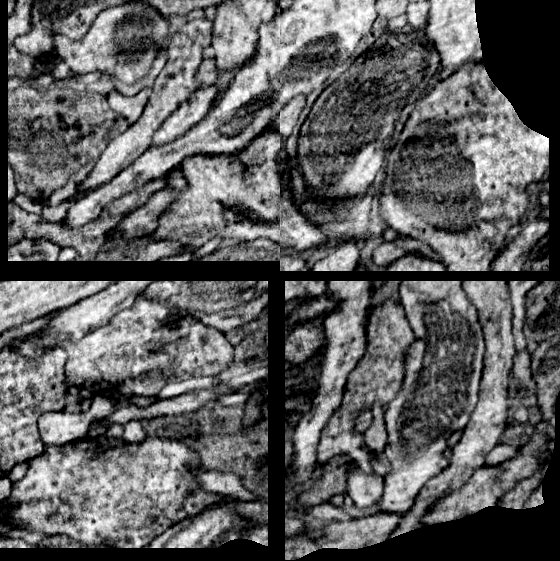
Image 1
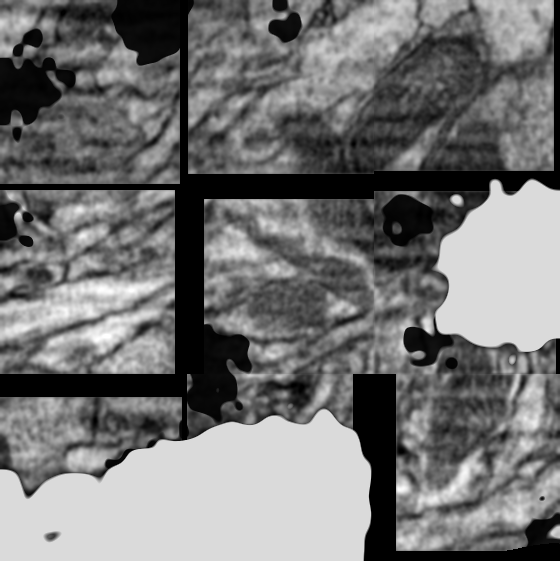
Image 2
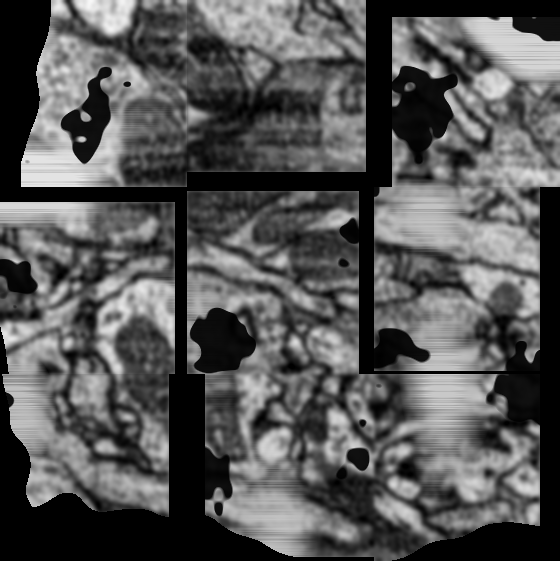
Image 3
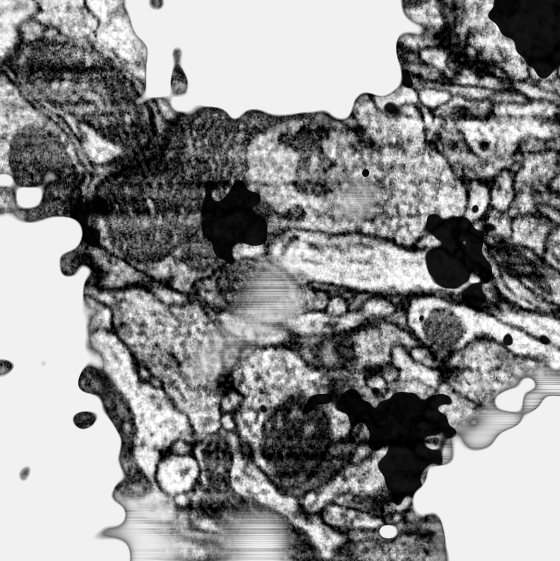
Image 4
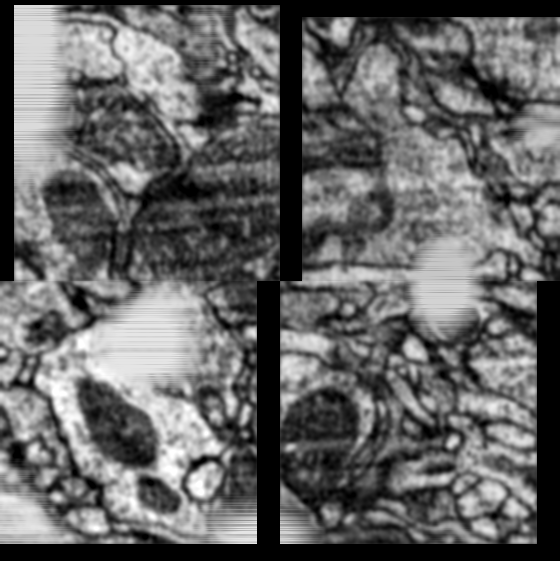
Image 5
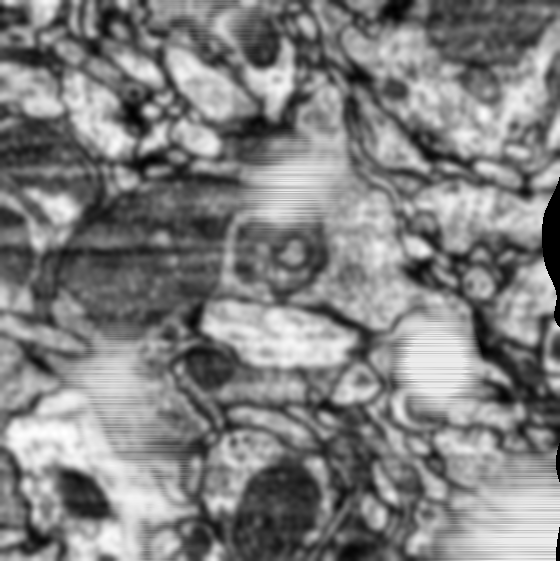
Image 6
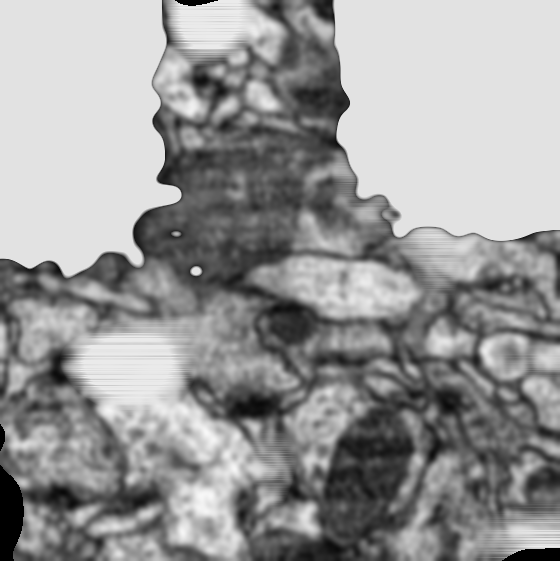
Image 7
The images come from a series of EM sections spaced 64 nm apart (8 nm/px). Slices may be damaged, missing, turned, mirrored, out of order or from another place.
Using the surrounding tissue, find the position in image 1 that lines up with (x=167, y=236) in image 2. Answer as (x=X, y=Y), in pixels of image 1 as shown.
(x=157, y=211)

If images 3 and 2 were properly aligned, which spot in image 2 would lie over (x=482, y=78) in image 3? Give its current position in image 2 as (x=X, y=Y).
(x=143, y=104)

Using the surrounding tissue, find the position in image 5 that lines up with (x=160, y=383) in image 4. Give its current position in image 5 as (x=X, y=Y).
(x=179, y=396)

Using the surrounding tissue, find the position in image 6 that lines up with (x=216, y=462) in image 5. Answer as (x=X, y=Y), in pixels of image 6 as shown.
(x=171, y=533)

